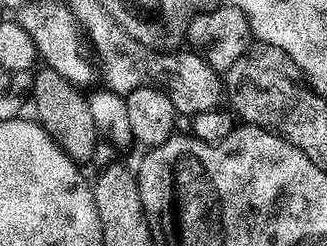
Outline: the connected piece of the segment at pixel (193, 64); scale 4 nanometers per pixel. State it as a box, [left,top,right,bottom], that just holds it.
[95,21,226,115]

